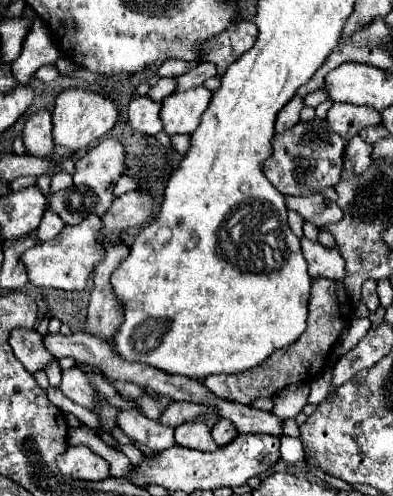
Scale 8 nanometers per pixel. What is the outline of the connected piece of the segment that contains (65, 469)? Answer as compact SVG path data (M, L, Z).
M69 446L65 454L57 458L61 474L75 480L105 480L109 478L109 464L87 446Z

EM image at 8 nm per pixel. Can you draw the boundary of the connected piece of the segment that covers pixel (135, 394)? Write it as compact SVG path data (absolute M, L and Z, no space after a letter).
M111 380L111 386L115 386L115 390L119 390L119 394L125 396L125 398L139 398L139 396L143 396L143 388L137 386L137 384L131 384L131 382L113 382Z

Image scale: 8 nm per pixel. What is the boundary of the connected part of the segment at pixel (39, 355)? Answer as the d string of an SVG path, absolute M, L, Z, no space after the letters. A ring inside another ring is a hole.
M13 328L9 336L9 346L15 358L29 370L31 374L41 370L45 364L53 360L53 356L43 348L43 336L35 330Z

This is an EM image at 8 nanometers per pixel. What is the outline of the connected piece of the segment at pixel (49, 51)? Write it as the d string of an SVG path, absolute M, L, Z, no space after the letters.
M35 18L23 42L21 56L11 62L11 74L13 78L17 78L19 84L27 84L37 68L45 64L55 64L57 58L61 58L61 52L53 44L47 26L39 18Z

